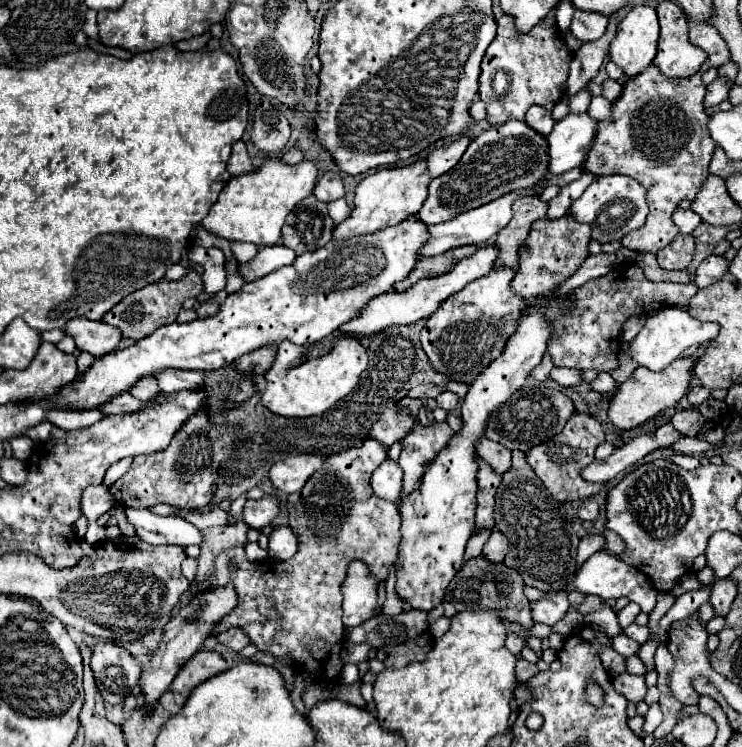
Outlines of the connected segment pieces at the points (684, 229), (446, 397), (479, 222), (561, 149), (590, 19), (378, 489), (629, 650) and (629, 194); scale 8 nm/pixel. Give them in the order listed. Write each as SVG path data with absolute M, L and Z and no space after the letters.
M676 209L674 211L674 215L672 215L672 221L674 221L674 225L680 229L680 233L682 235L686 235L686 233L692 233L698 225L700 225L700 217L694 213L694 211L684 211L684 209Z
M444 391L444 393L440 393L438 397L436 397L436 401L438 401L438 405L442 407L442 409L446 409L446 411L452 411L456 405L458 405L458 401L460 401L460 397L456 395L456 393L450 393L450 391Z
M534 185L534 189L524 189L522 193L508 193L506 197L500 197L498 201L490 201L482 207L470 209L466 213L460 213L458 217L446 221L446 223L438 223L428 227L430 229L430 241L426 243L426 247L420 251L422 257L426 255L442 255L450 249L456 247L464 247L464 245L482 245L492 241L490 237L494 237L502 227L506 227L506 223L512 219L512 203L518 195L538 195L538 185Z
M586 111L584 113L568 113L564 119L560 119L552 133L548 135L550 141L550 175L564 173L574 167L582 167L590 147L594 145L594 135L598 131L598 119L590 117Z
M576 11L570 31L576 39L580 39L582 43L588 43L588 41L600 39L606 33L606 25L608 25L608 19L602 13Z
M386 459L372 475L372 489L380 499L396 503L402 495L402 469L398 463Z
M626 635L616 637L616 639L612 639L612 641L614 641L614 649L616 649L618 653L622 653L624 657L638 655L638 651L640 651L640 643L632 641L632 639L630 639L630 637L626 637Z
M628 175L596 177L590 183L590 187L584 191L584 195L570 205L568 213L574 215L574 219L588 223L592 227L592 239L610 243L610 241L622 239L626 233L644 225L646 215L648 215L646 189Z

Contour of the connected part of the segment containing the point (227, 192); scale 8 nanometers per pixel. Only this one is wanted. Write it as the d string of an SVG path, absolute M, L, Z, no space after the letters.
M266 157L264 163L252 173L234 175L224 185L222 193L218 195L218 201L212 205L202 225L228 241L248 241L258 247L274 245L280 239L280 229L284 225L286 215L300 199L314 193L316 181L318 167L314 161L304 159L298 165L290 165L278 157Z

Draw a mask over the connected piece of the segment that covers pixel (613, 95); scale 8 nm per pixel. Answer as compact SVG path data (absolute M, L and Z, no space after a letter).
M606 79L604 85L602 85L602 89L604 89L602 95L604 95L608 101L612 101L612 103L614 103L614 101L620 97L620 93L622 93L622 87L620 87L614 79Z

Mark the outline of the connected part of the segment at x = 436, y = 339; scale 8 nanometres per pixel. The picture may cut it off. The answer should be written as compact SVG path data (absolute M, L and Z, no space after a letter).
M496 269L486 277L472 281L462 291L448 297L432 315L420 333L422 349L426 351L432 367L458 383L472 383L474 377L500 353L506 339L514 333L518 317L526 311L528 303L514 297L510 291L512 269Z

